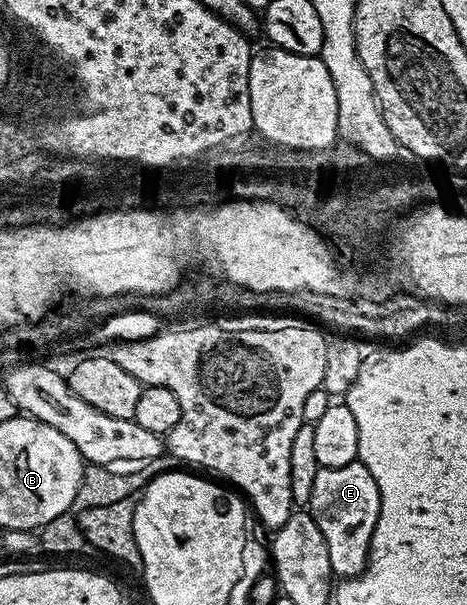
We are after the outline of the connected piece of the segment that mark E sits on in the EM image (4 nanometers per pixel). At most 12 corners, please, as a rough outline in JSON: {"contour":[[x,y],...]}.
{"contour":[[362,461],[321,467],[309,512],[332,574],[367,565],[379,514]]}

